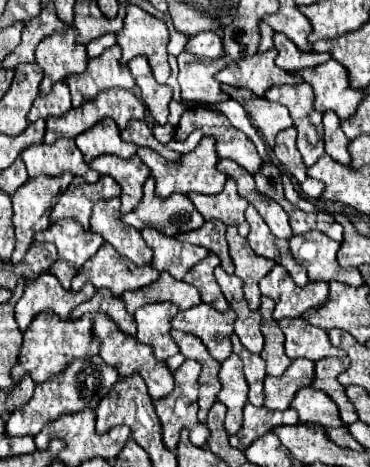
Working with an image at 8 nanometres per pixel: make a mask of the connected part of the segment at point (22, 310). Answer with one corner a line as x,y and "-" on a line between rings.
42,274
38,280
28,282
24,296
16,304
16,322
20,332
28,328
32,318
40,312
54,312
60,318
68,318
70,312
80,304
92,298
94,286
86,284
78,294
64,290
52,274

